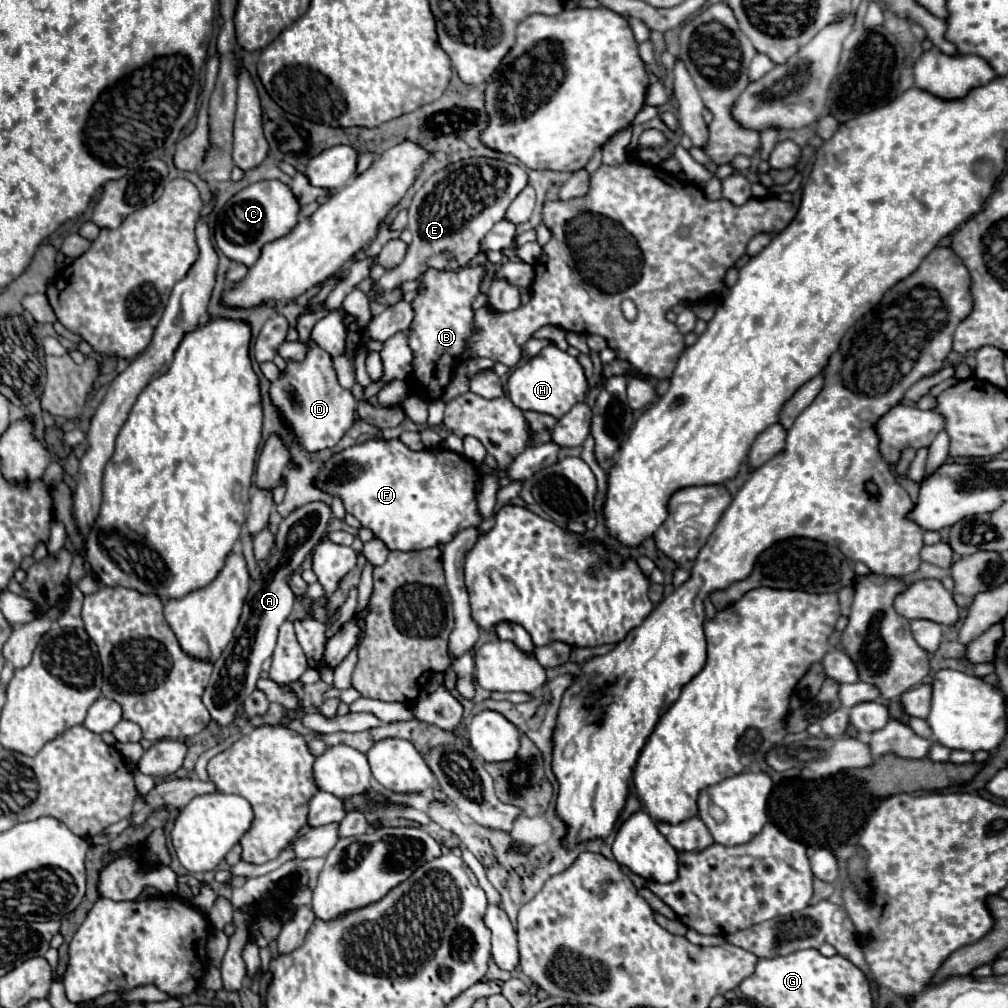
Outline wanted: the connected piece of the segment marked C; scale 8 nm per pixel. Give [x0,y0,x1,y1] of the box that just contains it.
[215,179,299,265]

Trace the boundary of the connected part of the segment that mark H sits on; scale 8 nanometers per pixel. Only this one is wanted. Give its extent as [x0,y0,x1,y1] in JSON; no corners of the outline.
[509,345,589,419]

